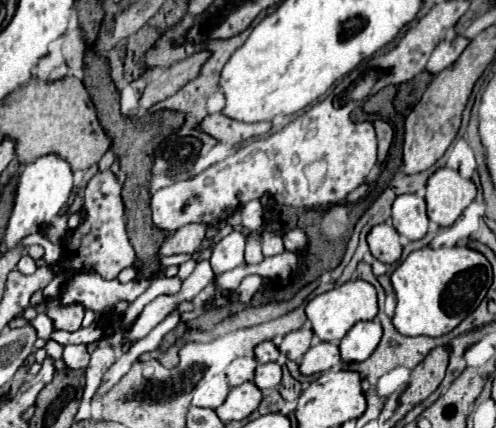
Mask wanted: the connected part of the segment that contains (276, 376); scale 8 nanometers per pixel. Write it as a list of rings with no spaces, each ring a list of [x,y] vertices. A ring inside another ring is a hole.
[[[268,362],[268,364],[258,364],[256,368],[256,386],[260,390],[270,390],[270,388],[278,388],[282,380],[282,366],[276,362]]]

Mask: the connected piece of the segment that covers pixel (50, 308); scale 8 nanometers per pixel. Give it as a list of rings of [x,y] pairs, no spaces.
[[[54,296],[46,302],[46,314],[54,322],[54,330],[66,330],[66,332],[80,330],[84,312],[86,312],[84,304],[80,302],[62,304],[60,296]]]

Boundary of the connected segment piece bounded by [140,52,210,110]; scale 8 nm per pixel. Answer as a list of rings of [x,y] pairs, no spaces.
[[[198,52],[198,54],[188,56],[186,60],[182,60],[178,64],[172,64],[166,70],[156,70],[150,76],[150,82],[142,94],[140,108],[148,110],[154,102],[164,100],[164,98],[172,96],[174,92],[178,92],[188,80],[198,76],[198,72],[200,72],[200,68],[208,56],[210,56],[208,52]]]

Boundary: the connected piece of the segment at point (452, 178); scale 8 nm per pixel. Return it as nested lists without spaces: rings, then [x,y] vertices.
[[[438,168],[428,180],[428,218],[438,226],[452,226],[474,198],[476,186],[472,180],[462,178],[458,170]]]

